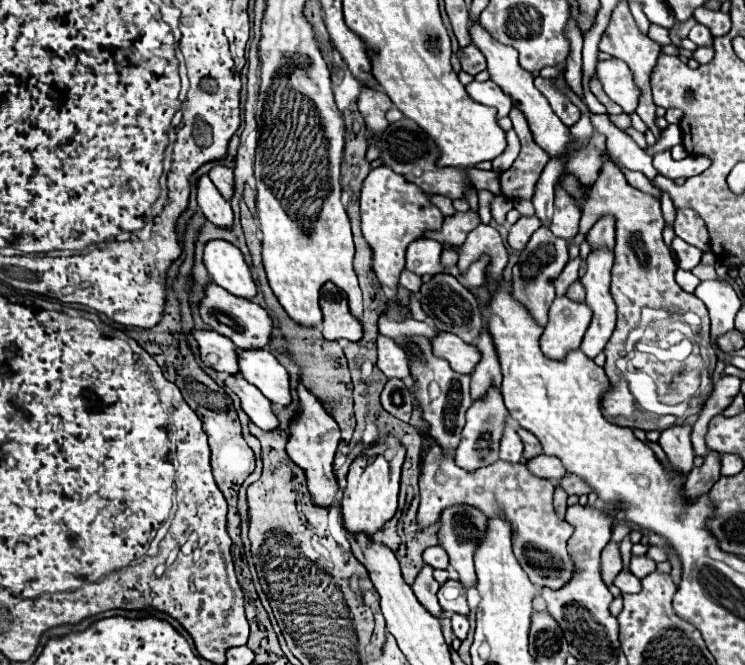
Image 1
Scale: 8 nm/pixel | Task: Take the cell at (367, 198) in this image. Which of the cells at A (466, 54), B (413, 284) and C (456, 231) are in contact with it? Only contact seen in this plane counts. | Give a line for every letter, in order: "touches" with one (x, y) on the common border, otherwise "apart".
A: apart
B: touches (399, 276)
C: touches (435, 229)

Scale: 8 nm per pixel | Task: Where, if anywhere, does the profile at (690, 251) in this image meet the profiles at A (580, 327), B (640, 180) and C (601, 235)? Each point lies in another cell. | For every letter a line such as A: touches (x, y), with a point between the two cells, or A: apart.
A: apart
B: apart
C: apart

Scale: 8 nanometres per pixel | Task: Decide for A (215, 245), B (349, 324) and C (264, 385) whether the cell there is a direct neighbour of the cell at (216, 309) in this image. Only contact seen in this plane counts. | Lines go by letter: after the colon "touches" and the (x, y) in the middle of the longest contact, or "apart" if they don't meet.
A: touches (231, 292)
B: apart
C: touches (252, 347)

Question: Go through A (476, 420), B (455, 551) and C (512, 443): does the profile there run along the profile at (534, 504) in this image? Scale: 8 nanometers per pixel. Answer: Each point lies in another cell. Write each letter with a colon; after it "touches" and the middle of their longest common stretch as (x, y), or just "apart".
A: touches (471, 469)
B: touches (464, 503)
C: touches (509, 461)

